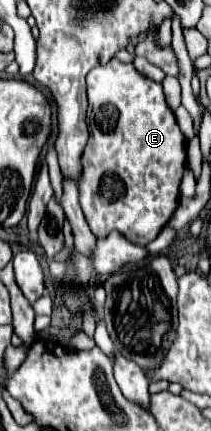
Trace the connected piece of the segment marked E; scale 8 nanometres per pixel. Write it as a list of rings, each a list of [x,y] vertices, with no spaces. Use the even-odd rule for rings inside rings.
[[[112,59],[110,63],[106,65],[98,65],[94,67],[88,77],[88,115],[86,115],[86,123],[88,123],[88,133],[90,133],[90,139],[88,139],[88,145],[84,149],[84,155],[82,155],[82,165],[84,165],[84,175],[78,183],[78,189],[80,189],[80,205],[82,205],[82,211],[86,215],[86,221],[92,229],[92,233],[96,237],[108,237],[108,233],[112,231],[120,231],[122,235],[126,235],[126,239],[130,239],[132,243],[136,245],[148,245],[150,241],[154,241],[158,237],[158,233],[166,227],[166,223],[172,219],[172,215],[176,213],[178,205],[180,205],[180,183],[182,183],[182,175],[184,175],[184,169],[186,169],[186,139],[176,123],[176,117],[174,117],[174,111],[168,107],[166,99],[164,99],[164,91],[162,91],[162,85],[148,79],[146,75],[138,73],[134,69],[132,63],[122,63],[118,59]]]

